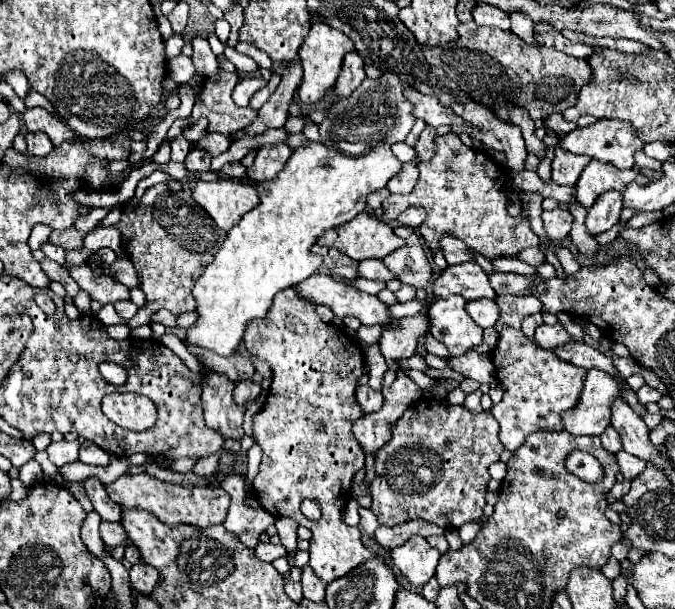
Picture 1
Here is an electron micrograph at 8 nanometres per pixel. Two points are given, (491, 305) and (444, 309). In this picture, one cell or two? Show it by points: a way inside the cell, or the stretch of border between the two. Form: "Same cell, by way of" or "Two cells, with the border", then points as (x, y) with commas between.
Two cells, with the border (467, 301), (466, 309), (469, 313), (469, 316), (473, 318), (473, 320), (481, 328), (484, 329)

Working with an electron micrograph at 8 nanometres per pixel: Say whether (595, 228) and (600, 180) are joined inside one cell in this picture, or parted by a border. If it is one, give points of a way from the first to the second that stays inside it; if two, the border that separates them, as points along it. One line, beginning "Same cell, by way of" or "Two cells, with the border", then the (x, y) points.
Two cells, with the border (588, 209), (593, 207), (595, 200), (597, 200), (597, 196), (603, 194), (603, 192), (609, 190), (618, 190), (619, 192), (622, 192)

